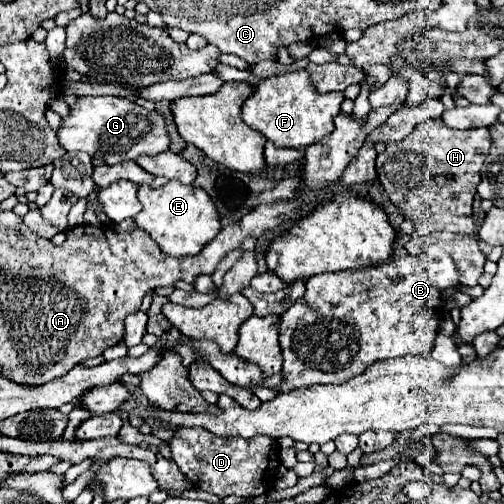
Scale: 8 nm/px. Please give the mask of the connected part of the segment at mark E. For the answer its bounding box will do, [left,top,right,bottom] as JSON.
[135,181,221,257]

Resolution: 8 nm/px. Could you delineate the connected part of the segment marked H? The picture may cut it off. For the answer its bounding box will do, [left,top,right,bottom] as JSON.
[377,119,489,253]

